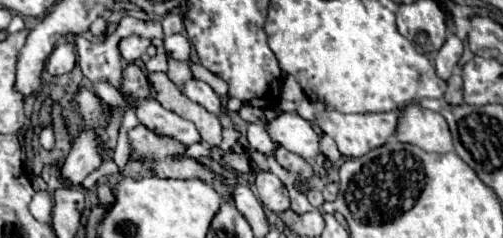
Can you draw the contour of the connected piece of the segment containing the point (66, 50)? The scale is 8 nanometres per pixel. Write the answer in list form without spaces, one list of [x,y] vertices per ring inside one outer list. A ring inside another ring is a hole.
[[[67,41],[67,45],[57,45],[45,63],[45,71],[49,75],[63,75],[69,73],[73,67],[75,67],[75,47],[71,41]]]

